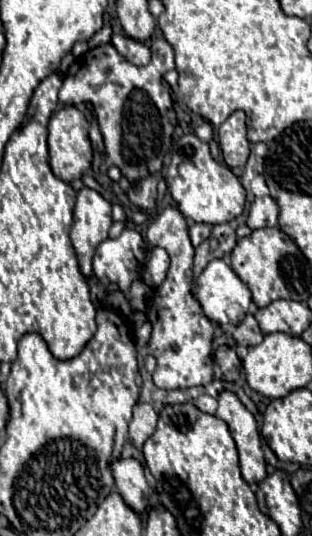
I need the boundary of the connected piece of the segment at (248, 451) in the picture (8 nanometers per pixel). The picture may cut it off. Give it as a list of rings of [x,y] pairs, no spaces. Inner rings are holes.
[[[229,391],[219,395],[219,407],[215,413],[229,425],[229,431],[237,443],[239,459],[241,459],[241,473],[249,485],[261,483],[267,475],[267,463],[261,449],[261,437],[257,431],[257,423],[253,415],[243,407],[243,403]]]

